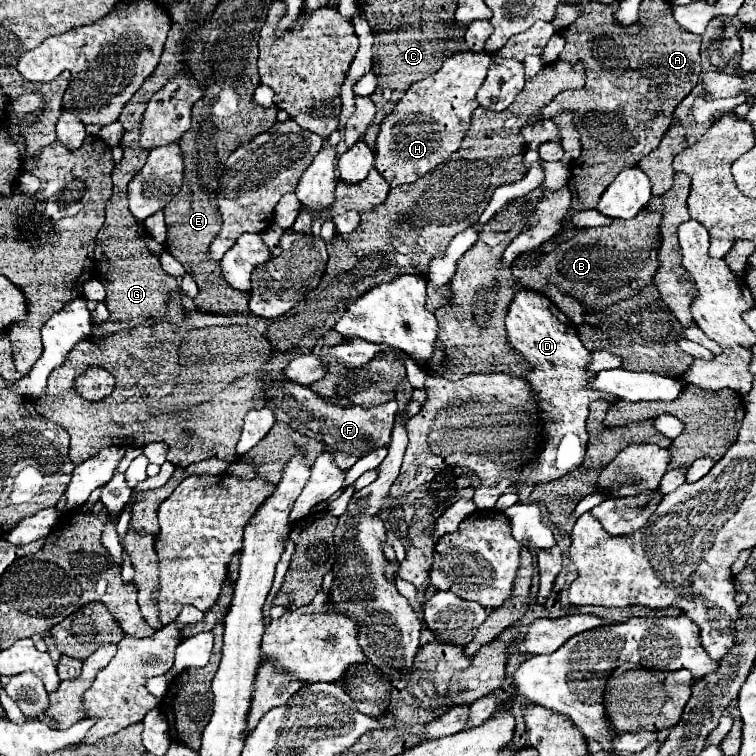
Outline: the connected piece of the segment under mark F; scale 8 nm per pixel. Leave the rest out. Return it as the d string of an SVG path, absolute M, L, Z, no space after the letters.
M268 382L264 386L264 394L270 396L268 402L276 406L278 422L286 422L296 432L328 446L336 454L334 460L342 470L350 470L362 456L390 444L396 410L398 410L396 400L380 404L376 408L340 408L336 404L326 402L324 398L320 398L320 394L296 382Z

